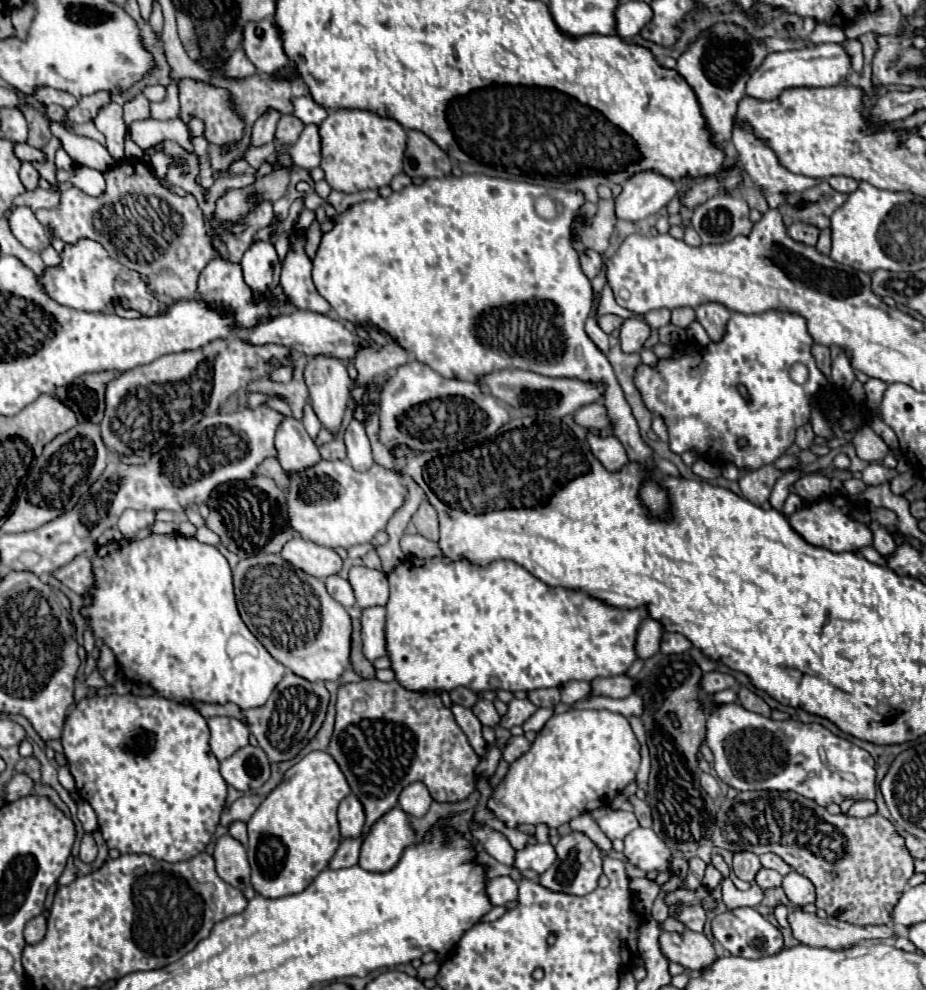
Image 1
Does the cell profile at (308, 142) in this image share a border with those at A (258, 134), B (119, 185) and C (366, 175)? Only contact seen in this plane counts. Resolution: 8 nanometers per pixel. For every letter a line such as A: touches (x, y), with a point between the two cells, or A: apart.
A: apart
B: touches (293, 144)
C: touches (320, 145)

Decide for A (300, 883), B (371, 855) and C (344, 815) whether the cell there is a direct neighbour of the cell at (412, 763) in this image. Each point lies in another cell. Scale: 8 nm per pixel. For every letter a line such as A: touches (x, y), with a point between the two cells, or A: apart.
A: touches (340, 769)
B: touches (369, 830)
C: touches (364, 819)

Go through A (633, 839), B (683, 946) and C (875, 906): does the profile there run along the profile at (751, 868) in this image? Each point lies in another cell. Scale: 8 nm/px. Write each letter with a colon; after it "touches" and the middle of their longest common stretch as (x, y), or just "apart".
A: apart
B: apart
C: touches (747, 851)

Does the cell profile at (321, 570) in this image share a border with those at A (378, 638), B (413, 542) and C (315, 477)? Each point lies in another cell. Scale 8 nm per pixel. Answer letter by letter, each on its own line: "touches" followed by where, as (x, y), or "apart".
A: apart
B: apart
C: touches (315, 542)

